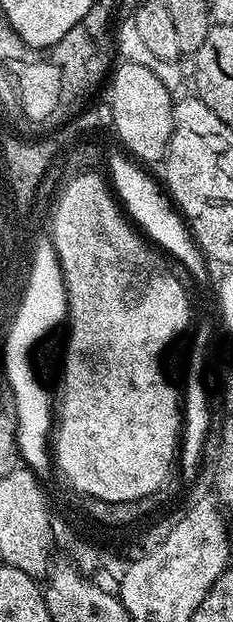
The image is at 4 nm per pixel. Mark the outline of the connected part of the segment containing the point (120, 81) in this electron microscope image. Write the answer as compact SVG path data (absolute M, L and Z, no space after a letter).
M119 62L115 73L110 73L111 95L109 101L112 106L112 129L119 135L122 147L136 161L144 165L158 165L167 154L169 138L173 134L173 103L172 89L166 88L145 66L137 66L126 62Z

